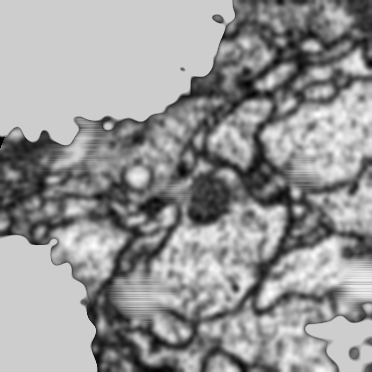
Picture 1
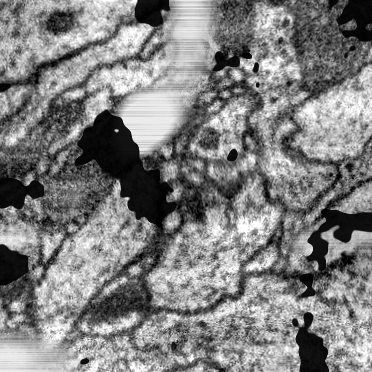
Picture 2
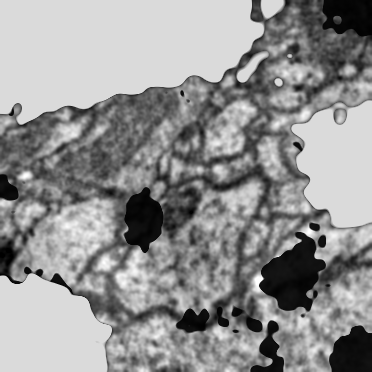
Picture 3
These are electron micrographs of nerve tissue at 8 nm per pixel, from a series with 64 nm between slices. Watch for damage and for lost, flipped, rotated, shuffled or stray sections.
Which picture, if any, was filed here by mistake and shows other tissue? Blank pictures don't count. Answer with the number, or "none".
none

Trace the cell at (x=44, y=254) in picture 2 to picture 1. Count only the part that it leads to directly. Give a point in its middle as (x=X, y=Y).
(x=76, y=207)

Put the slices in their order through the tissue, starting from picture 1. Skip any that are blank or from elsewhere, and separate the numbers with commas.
1, 3, 2

